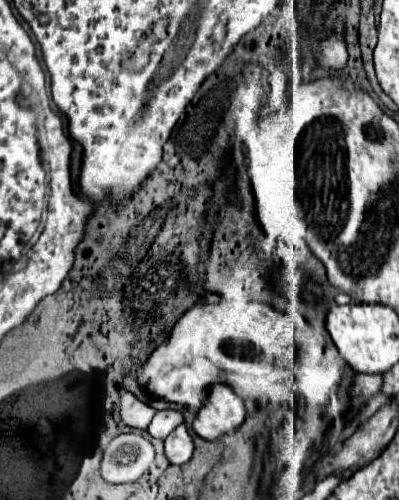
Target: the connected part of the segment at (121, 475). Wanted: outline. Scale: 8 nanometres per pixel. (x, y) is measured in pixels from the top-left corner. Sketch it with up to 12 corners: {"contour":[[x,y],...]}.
{"contour":[[121,434],[105,450],[99,474],[135,482],[155,458],[151,442]]}

